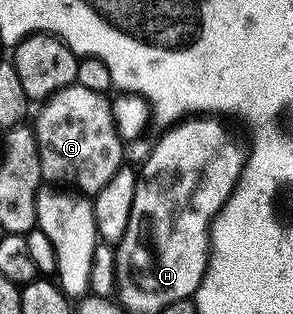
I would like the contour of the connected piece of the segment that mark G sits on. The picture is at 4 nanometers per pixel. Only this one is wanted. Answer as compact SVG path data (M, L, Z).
M76 82L41 105L42 113L38 116L36 136L40 141L42 153L43 181L54 186L69 186L82 194L96 194L110 181L112 174L116 174L116 170L123 167L124 141L118 134L118 124L110 113L106 98L105 95L88 90L84 85Z

